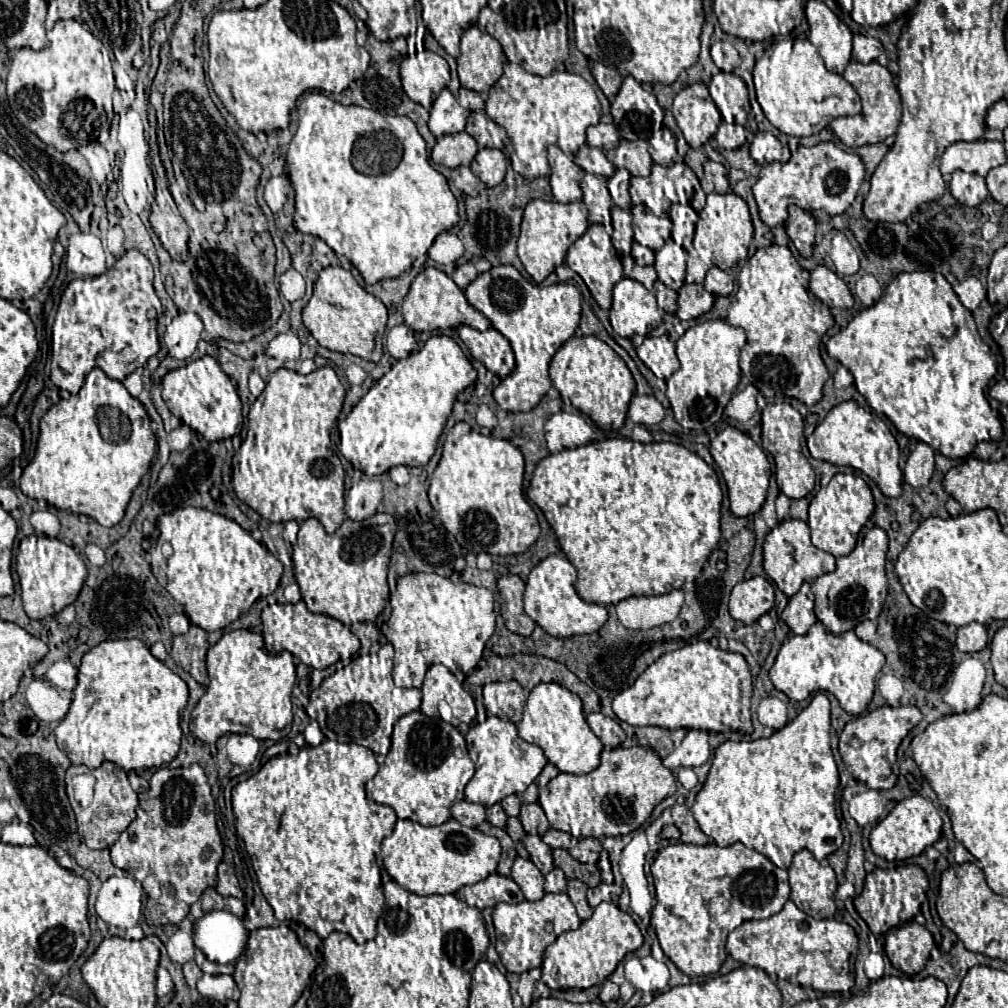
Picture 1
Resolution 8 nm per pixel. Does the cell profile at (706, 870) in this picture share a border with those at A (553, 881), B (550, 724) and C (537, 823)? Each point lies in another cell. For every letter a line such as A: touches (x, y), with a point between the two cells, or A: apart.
A: apart
B: apart
C: apart

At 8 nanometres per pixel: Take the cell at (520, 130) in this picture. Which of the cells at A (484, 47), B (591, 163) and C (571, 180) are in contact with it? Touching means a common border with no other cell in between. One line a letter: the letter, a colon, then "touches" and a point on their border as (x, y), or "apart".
A: touches (498, 79)
B: touches (578, 149)
C: touches (561, 151)

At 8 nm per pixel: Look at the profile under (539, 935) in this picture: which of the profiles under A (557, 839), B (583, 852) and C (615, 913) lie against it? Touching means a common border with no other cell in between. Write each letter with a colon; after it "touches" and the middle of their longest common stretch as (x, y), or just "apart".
A: apart
B: apart
C: touches (555, 940)

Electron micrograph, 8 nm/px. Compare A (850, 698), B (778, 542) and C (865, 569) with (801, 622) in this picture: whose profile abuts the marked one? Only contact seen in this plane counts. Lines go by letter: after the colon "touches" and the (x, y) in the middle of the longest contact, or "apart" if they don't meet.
A: touches (806, 631)
B: touches (800, 587)
C: touches (814, 602)

